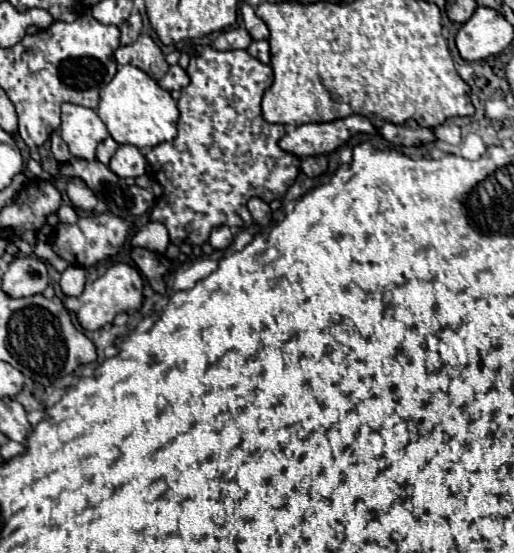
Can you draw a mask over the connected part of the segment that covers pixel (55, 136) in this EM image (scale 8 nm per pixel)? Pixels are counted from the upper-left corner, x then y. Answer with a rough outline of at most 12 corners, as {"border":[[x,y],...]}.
{"border":[[59,131],[51,133],[51,151],[57,161],[71,161]]}

